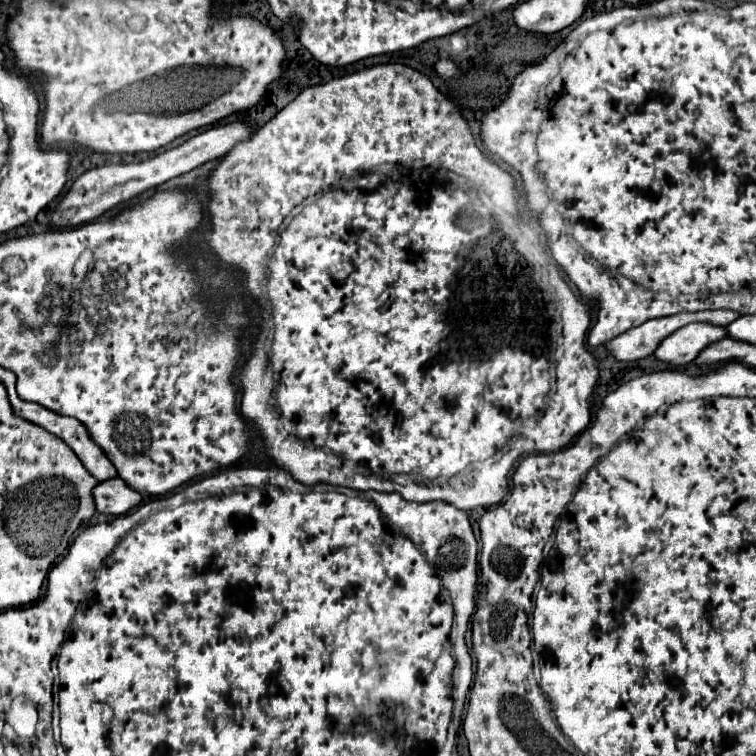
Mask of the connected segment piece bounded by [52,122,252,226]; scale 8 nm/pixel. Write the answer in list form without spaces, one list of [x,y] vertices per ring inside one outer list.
[[[232,122],[226,126],[210,128],[198,136],[190,138],[182,146],[168,150],[160,156],[154,156],[150,160],[134,162],[134,164],[110,164],[110,166],[94,168],[94,170],[82,174],[72,184],[70,192],[64,196],[64,200],[58,204],[56,212],[52,214],[52,222],[54,222],[54,226],[78,226],[78,224],[90,222],[90,220],[98,218],[102,212],[114,208],[120,202],[126,202],[126,200],[138,196],[140,192],[144,192],[148,188],[154,188],[158,184],[164,184],[170,178],[176,178],[184,172],[190,172],[192,168],[196,168],[208,160],[222,158],[226,152],[230,152],[230,148],[234,148],[234,144],[246,142],[250,138],[252,138],[252,126],[250,124]]]

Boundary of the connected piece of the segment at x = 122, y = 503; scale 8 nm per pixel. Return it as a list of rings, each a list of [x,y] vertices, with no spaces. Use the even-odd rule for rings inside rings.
[[[110,478],[104,482],[98,482],[98,486],[92,490],[96,512],[100,514],[112,514],[120,516],[132,510],[142,502],[142,496],[138,492],[132,492],[120,478]]]

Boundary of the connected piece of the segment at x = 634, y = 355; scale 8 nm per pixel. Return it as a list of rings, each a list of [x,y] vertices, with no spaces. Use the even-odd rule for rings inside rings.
[[[704,310],[704,312],[680,312],[676,316],[656,318],[648,320],[638,328],[632,328],[624,332],[622,336],[616,336],[614,340],[606,342],[604,348],[608,354],[620,362],[632,362],[650,356],[658,342],[666,338],[668,334],[676,332],[682,326],[688,326],[690,322],[706,322],[714,326],[728,326],[734,322],[740,314],[732,310]]]

